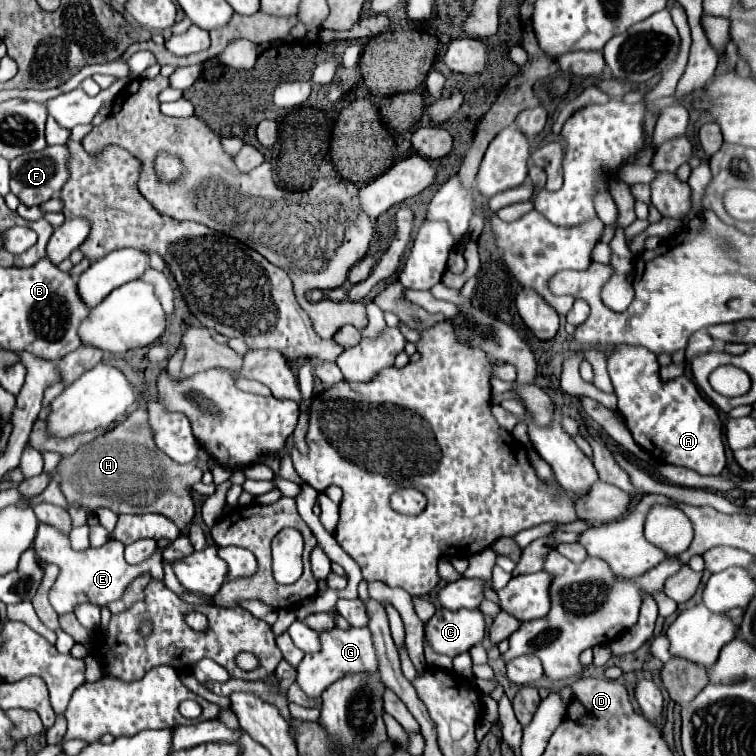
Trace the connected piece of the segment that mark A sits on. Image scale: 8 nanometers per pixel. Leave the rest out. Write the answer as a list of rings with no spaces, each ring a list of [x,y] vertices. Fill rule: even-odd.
[[[617,346],[613,354],[607,360],[607,370],[615,388],[615,396],[619,400],[619,414],[623,416],[629,432],[633,434],[633,440],[647,450],[657,462],[661,464],[675,464],[689,470],[695,470],[697,474],[721,474],[725,468],[725,446],[721,440],[721,422],[717,416],[717,410],[699,394],[697,386],[683,378],[675,378],[669,382],[663,382],[659,378],[659,364],[657,356],[649,352],[647,348],[635,348],[635,346]]]

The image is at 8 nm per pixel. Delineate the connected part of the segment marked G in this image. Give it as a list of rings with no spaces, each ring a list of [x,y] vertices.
[[[349,626],[347,630],[331,628],[319,632],[319,636],[321,636],[321,650],[315,654],[305,654],[305,658],[297,666],[297,684],[309,698],[319,698],[321,692],[327,686],[331,686],[331,682],[341,680],[347,674],[361,674],[361,672],[375,674],[379,670],[373,636],[367,626],[365,628]]]

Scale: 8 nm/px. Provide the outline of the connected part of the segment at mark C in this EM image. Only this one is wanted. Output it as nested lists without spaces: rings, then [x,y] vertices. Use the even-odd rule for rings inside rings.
[[[439,608],[425,624],[425,638],[429,640],[431,648],[451,658],[461,652],[469,652],[473,646],[481,644],[485,636],[487,624],[479,608],[455,612]]]

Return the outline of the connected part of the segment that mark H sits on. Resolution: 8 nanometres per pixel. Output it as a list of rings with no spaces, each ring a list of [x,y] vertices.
[[[145,408],[135,410],[129,418],[121,420],[117,428],[85,444],[71,458],[63,458],[59,468],[61,492],[67,502],[77,502],[89,512],[99,506],[109,508],[115,514],[155,512],[171,518],[179,530],[185,530],[195,518],[191,484],[200,482],[203,475],[197,466],[197,458],[179,464],[165,456],[155,444],[155,434],[149,426],[149,414]]]

